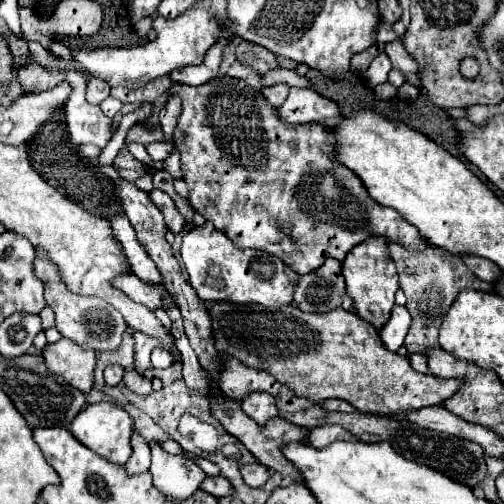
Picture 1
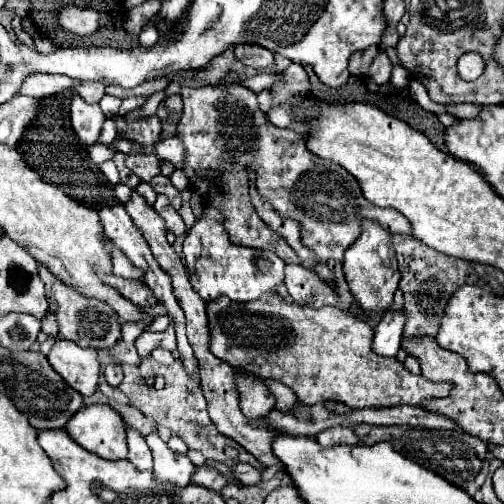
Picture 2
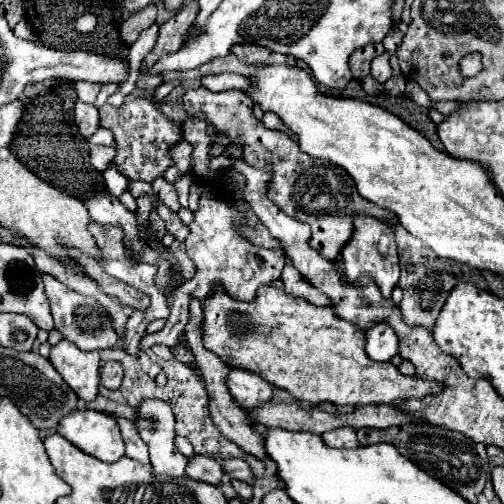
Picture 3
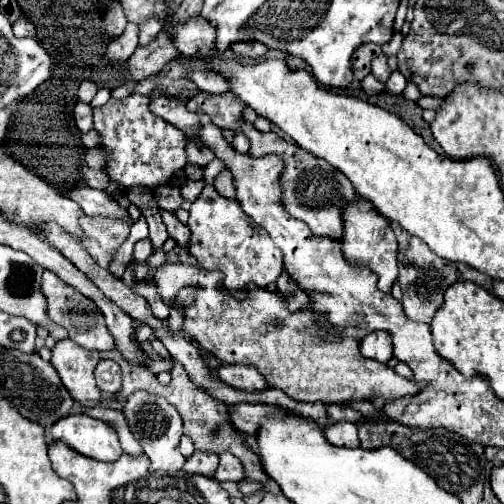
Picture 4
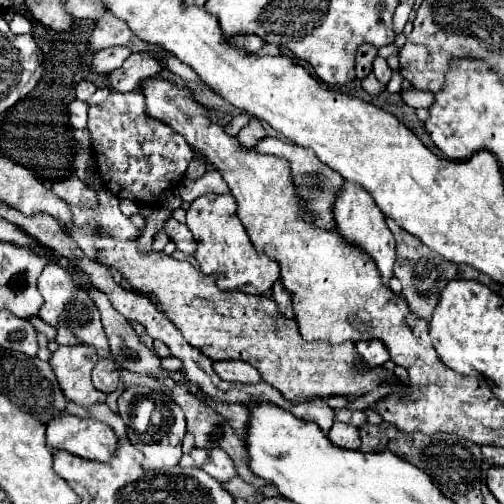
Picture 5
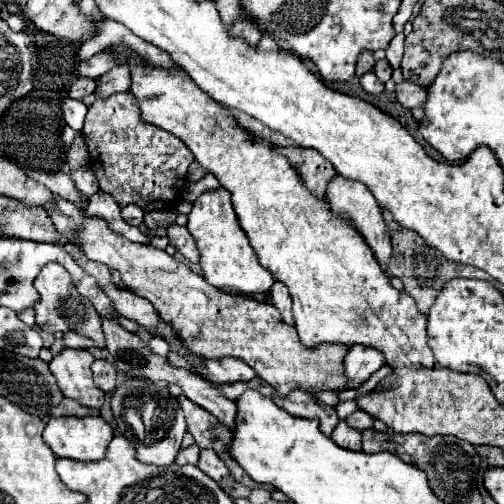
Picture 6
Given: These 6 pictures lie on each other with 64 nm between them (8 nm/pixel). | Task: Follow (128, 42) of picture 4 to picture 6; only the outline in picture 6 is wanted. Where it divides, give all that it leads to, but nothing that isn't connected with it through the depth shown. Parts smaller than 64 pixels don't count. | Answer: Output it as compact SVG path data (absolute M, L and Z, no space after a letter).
M100 52L100 54L96 54L96 56L92 56L90 60L84 60L84 62L80 62L76 68L74 68L74 72L78 74L78 76L86 76L86 78L100 78L104 72L108 72L110 68L114 68L116 66L116 62L114 62L114 58L112 58L112 54L110 52Z

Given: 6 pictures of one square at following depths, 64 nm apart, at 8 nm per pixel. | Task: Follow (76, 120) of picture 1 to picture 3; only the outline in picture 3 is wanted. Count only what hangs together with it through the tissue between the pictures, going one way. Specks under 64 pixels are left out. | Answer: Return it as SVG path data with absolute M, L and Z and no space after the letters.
M76 102L74 108L74 120L84 138L90 138L98 130L98 108L86 102Z

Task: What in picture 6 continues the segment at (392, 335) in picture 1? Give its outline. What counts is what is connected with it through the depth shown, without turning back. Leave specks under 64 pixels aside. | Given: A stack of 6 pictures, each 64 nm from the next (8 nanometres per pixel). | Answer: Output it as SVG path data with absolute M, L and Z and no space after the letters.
M352 346L344 358L344 370L346 370L346 384L340 390L356 390L360 388L376 370L380 370L384 364L384 356L378 350L372 350L368 346Z

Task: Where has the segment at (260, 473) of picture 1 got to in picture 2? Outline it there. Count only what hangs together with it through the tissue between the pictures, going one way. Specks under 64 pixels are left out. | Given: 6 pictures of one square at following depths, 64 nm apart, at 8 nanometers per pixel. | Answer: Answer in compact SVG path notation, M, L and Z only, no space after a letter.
M236 462L232 470L234 470L236 478L238 478L240 482L244 482L246 486L254 486L254 484L258 484L258 482L260 482L260 472L258 472L254 466L250 466L250 464Z

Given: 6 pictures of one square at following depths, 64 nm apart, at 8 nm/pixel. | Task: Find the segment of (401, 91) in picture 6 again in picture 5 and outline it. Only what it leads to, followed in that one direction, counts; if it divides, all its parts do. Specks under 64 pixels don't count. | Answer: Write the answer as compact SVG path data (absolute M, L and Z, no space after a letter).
M416 88L402 90L400 96L402 96L404 104L408 104L412 108L430 108L432 102L434 102L434 94L432 92L420 92Z

